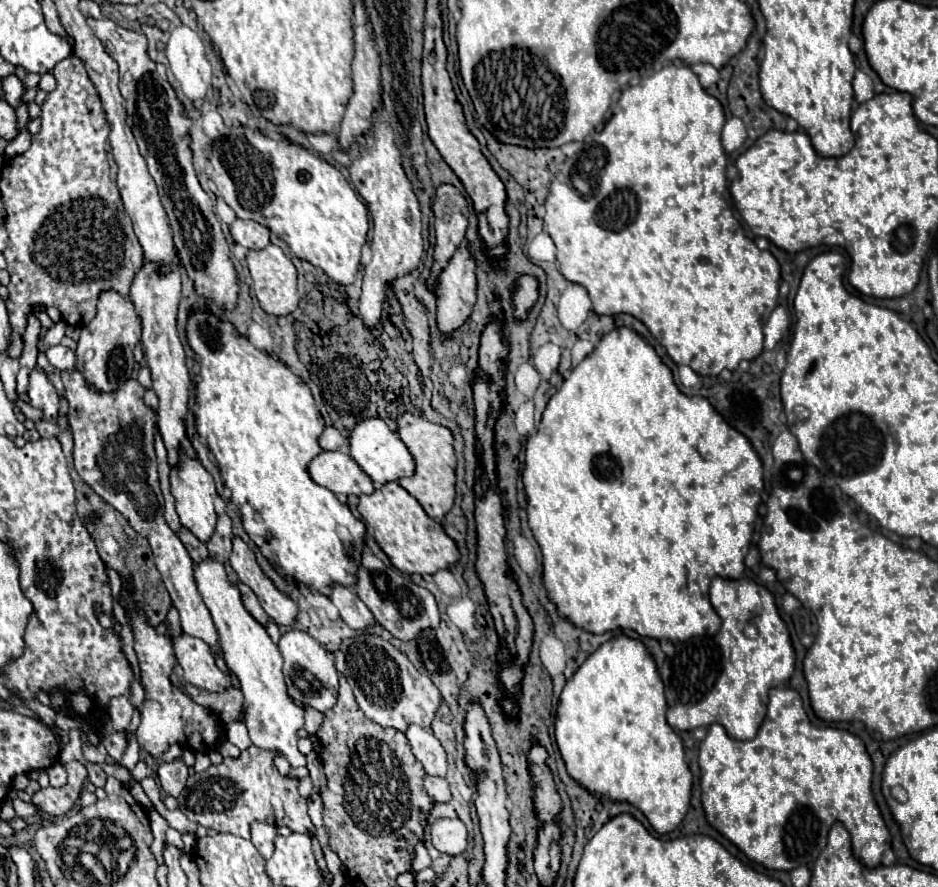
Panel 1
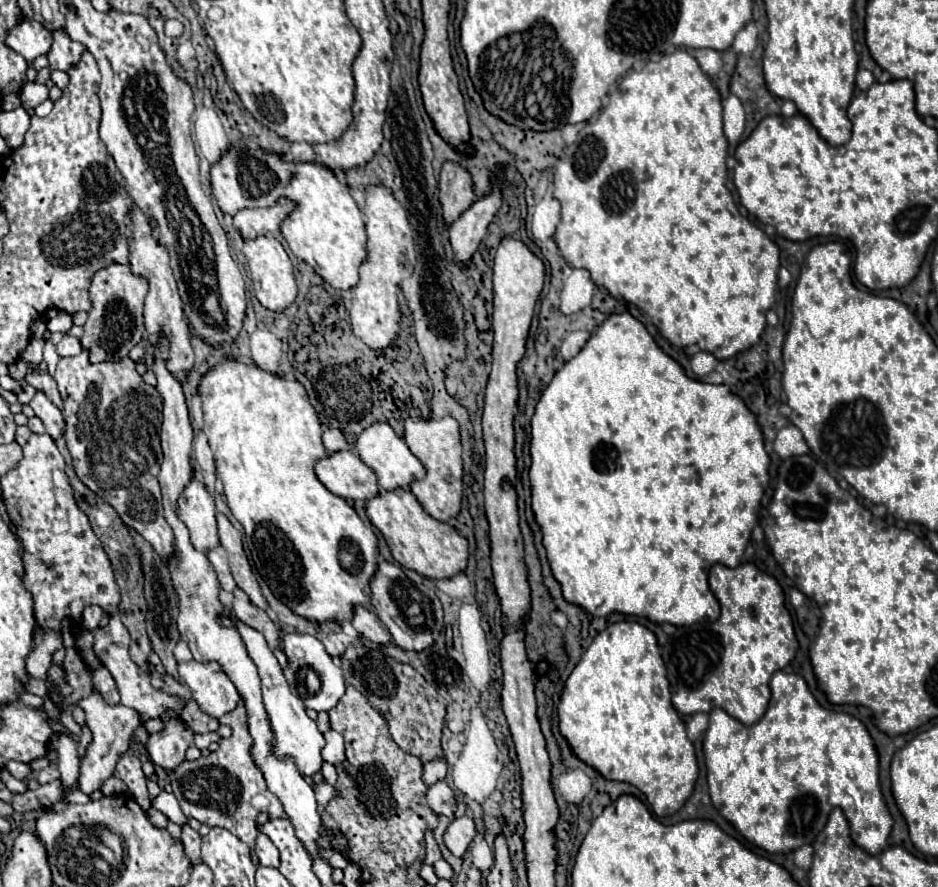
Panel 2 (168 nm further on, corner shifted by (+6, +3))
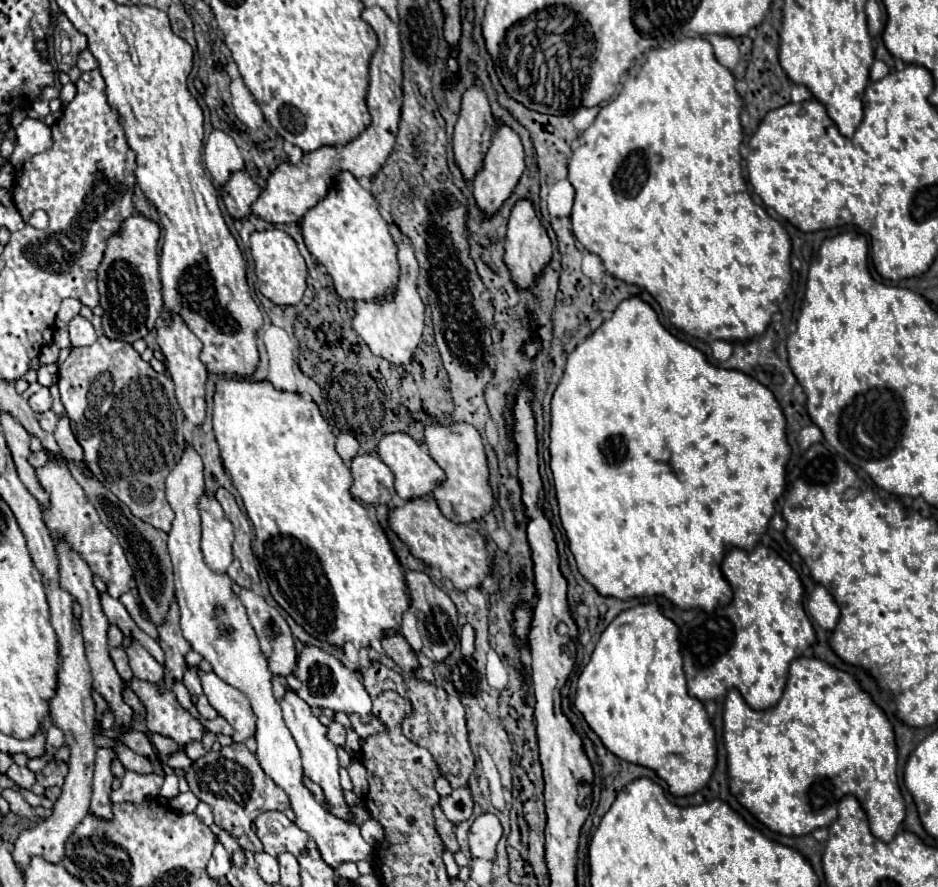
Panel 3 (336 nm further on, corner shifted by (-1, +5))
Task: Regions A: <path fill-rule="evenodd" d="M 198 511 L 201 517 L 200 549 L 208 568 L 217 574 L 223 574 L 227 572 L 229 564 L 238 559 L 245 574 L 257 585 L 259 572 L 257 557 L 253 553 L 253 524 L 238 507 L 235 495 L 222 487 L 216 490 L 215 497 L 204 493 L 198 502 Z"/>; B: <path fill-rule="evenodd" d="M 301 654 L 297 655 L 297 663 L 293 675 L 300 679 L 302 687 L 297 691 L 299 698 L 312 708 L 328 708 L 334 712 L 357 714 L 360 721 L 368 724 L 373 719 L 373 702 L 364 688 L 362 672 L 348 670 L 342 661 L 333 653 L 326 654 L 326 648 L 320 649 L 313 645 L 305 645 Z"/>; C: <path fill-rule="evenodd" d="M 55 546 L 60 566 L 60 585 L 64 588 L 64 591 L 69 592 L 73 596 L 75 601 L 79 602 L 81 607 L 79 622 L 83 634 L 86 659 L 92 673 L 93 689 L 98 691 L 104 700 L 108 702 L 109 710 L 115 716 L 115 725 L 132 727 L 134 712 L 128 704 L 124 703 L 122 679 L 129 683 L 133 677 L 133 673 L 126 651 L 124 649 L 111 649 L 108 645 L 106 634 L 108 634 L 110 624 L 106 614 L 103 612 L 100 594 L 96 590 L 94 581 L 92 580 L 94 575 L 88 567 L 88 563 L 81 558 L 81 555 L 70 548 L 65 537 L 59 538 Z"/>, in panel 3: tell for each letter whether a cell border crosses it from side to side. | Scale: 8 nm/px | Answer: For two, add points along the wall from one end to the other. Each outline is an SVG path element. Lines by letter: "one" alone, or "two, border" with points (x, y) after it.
A: two, border (215, 496), (233, 528), (232, 552), (235, 558)
B: one
C: two, border (111, 649), (109, 655), (115, 670), (122, 678)

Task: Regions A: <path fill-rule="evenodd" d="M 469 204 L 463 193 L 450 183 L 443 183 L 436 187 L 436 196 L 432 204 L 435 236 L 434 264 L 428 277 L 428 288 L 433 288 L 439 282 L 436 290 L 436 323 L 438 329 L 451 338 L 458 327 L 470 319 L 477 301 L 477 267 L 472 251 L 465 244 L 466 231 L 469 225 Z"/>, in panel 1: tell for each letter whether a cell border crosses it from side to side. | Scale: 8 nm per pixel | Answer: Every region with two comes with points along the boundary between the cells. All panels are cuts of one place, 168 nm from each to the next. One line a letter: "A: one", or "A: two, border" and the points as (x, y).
A: two, border (464, 243), (451, 254), (437, 276), (437, 280)

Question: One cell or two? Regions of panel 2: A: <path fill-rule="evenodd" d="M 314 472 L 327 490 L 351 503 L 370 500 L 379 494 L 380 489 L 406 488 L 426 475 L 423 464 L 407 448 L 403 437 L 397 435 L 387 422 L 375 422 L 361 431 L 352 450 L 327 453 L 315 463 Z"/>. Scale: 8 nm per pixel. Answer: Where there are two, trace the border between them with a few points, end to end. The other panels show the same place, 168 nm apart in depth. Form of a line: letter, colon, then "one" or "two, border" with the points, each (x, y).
A: two, border (353, 449), (358, 457), (374, 473), (380, 488)

